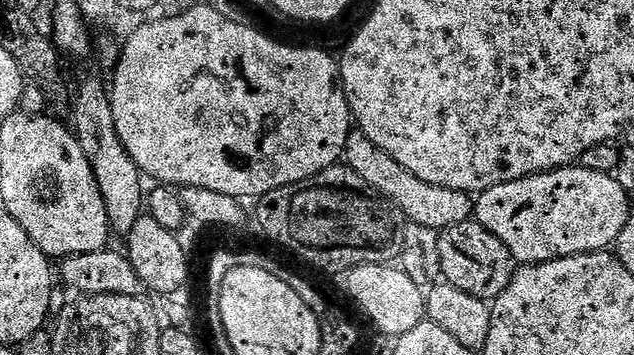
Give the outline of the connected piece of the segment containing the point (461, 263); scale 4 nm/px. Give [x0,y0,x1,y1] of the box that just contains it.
[438,219,517,302]

